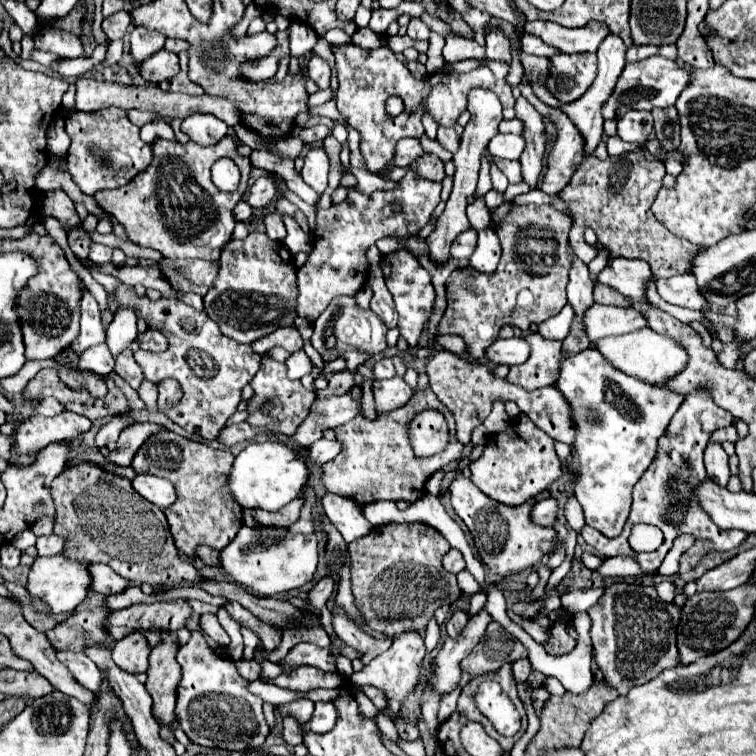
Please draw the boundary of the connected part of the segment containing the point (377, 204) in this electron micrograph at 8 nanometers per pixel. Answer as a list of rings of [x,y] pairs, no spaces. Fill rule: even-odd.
[[[406,172],[400,186],[394,190],[376,190],[372,196],[350,190],[344,202],[332,204],[326,210],[316,210],[314,248],[304,266],[298,268],[298,316],[314,322],[332,298],[356,296],[366,282],[366,250],[386,236],[404,238],[418,234],[438,206],[440,190],[440,182],[426,180],[416,172]]]

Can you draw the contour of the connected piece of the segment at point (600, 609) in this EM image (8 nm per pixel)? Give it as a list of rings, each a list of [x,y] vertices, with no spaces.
[[[630,584],[630,588],[606,588],[596,606],[590,608],[592,628],[590,638],[594,646],[594,660],[604,674],[604,682],[626,694],[630,688],[646,684],[662,670],[678,666],[676,624],[680,608],[658,598],[654,586]]]

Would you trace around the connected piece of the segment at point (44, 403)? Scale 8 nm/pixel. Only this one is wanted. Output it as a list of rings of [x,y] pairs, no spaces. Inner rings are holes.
[[[54,398],[40,400],[40,402],[34,404],[34,408],[36,408],[36,414],[42,414],[42,416],[56,416],[56,414],[64,412],[64,406]]]

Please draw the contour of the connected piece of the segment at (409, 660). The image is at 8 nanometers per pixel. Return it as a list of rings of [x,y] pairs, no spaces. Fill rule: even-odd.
[[[402,632],[402,636],[396,636],[392,646],[384,654],[380,654],[372,662],[368,662],[360,672],[354,672],[350,682],[352,684],[372,684],[372,686],[380,688],[388,698],[388,708],[384,712],[388,716],[396,714],[396,712],[400,712],[404,696],[408,696],[418,684],[424,654],[426,654],[426,648],[424,648],[422,636],[418,632]]]

